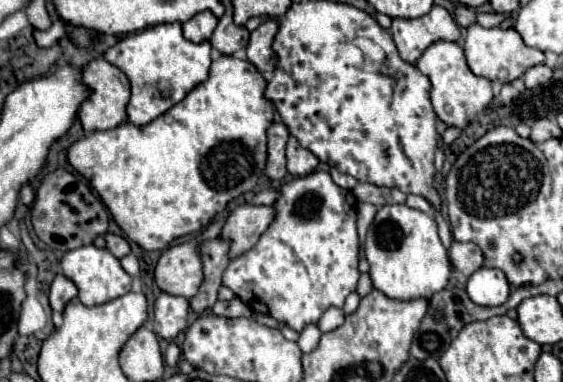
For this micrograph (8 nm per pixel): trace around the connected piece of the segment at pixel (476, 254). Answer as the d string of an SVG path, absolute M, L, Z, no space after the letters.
M453 241L449 247L451 265L461 271L463 275L471 275L475 269L483 267L483 253L475 243L459 243Z

